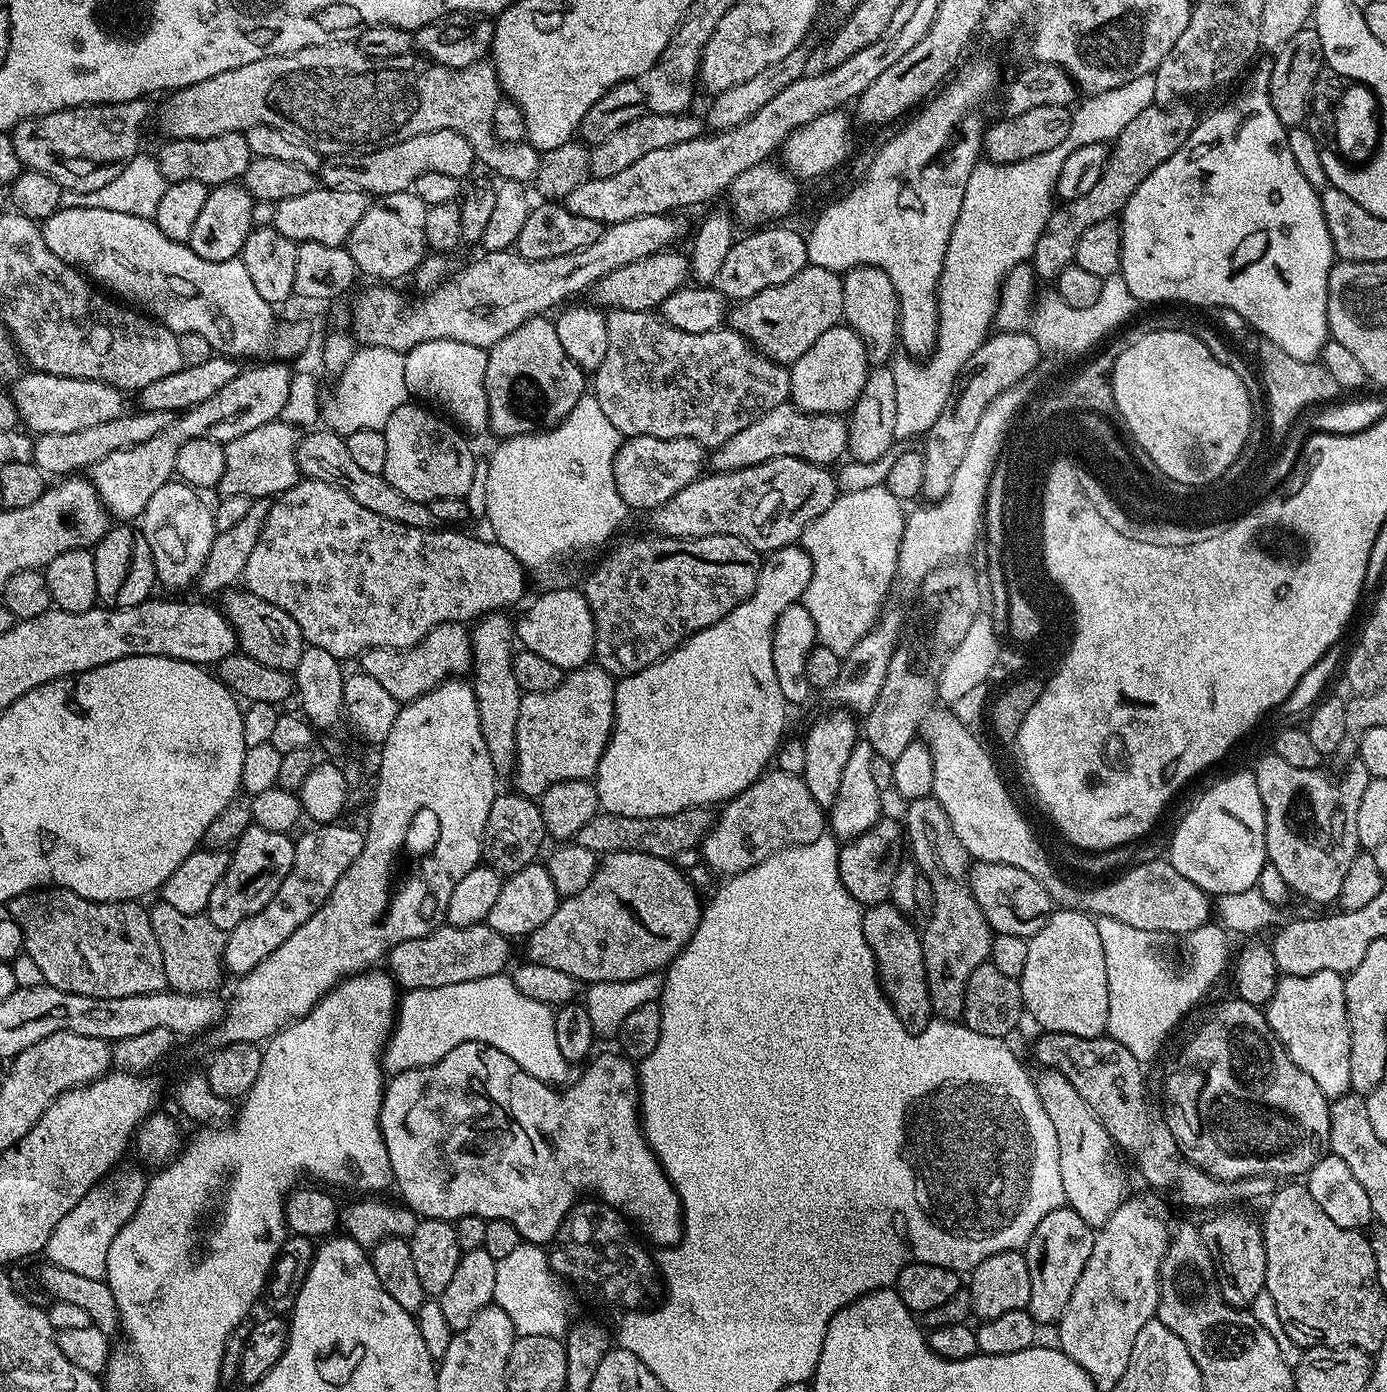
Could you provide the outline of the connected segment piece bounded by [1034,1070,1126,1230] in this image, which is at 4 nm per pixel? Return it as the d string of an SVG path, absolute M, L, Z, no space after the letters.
M1051 1070L1039 1074L1041 1076L1037 1075L1034 1083L1042 1110L1046 1110L1054 1126L1054 1134L1058 1137L1058 1175L1062 1177L1065 1205L1074 1209L1078 1218L1082 1218L1093 1230L1099 1230L1126 1199L1124 1176L1112 1161L1114 1145L1106 1126L1098 1122L1094 1110L1086 1106L1086 1098L1070 1086L1064 1075Z

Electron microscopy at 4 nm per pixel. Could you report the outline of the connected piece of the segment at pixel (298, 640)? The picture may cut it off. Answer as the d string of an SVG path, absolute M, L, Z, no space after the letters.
M240 586L225 591L222 599L222 611L232 629L236 631L239 651L266 666L274 666L274 670L295 673L298 662L302 662L302 654L306 647L298 622L294 622L294 618L290 618L286 610L258 598Z

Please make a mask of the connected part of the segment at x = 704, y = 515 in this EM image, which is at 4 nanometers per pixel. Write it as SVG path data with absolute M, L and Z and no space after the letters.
M783 456L752 468L701 475L686 490L678 490L670 502L652 509L650 519L661 536L675 540L733 536L767 554L797 543L808 524L826 513L837 497L837 477L825 465Z

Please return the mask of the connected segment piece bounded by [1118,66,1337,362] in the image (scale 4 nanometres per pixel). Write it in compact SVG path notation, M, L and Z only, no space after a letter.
M1271 67L1251 69L1252 81L1245 86L1229 104L1216 108L1208 117L1201 119L1195 130L1186 138L1186 142L1162 166L1155 170L1134 190L1131 198L1124 203L1118 216L1122 248L1120 250L1119 275L1123 276L1130 294L1141 305L1164 304L1167 300L1177 300L1180 304L1197 304L1200 308L1220 308L1236 313L1244 320L1249 329L1257 328L1269 344L1278 346L1290 354L1290 358L1298 358L1298 362L1313 362L1321 355L1324 346L1330 340L1328 331L1328 279L1336 251L1330 238L1330 230L1326 230L1326 218L1322 214L1320 192L1306 182L1302 170L1298 170L1298 162L1294 162L1294 154L1290 154L1288 145L1288 128L1274 114L1274 106L1270 102L1268 83Z

